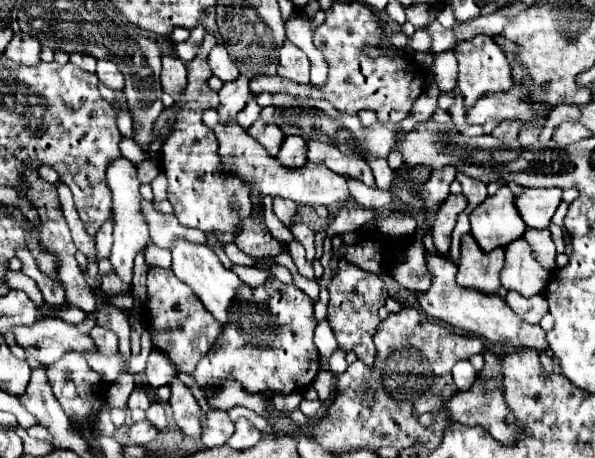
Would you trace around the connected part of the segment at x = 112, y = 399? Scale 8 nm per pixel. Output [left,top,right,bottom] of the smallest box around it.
[106,373,136,408]

